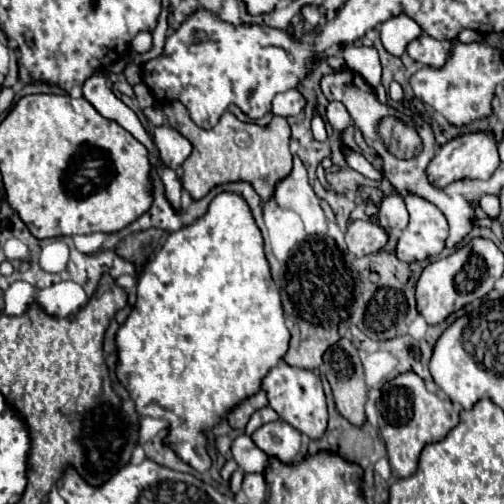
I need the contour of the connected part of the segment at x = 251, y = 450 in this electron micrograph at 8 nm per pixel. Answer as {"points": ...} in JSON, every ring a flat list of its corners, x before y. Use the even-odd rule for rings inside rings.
{"points":[[241,434,231,444,233,460,239,464,243,472,261,472,265,470,267,454,263,450,257,450,253,440,247,434]]}

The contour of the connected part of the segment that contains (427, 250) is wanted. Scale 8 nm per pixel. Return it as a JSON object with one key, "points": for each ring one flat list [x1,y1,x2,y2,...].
{"points":[[413,194,405,196,405,204,409,210,409,226,399,238,397,256,403,262,415,262,439,254,447,240,445,214,437,206]]}

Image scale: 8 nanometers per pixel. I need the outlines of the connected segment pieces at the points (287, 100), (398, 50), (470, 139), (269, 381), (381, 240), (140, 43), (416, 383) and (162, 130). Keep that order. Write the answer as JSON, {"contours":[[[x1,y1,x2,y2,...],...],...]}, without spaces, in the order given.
{"contours":[[[291,88,291,90,281,92,281,94,277,94,273,98,271,112,279,114,279,116,295,116,305,108,305,104,307,104,307,100,301,94,301,90,299,88]],[[399,14,397,18,383,22,379,28,379,34,381,34,381,42,385,50,393,56,401,56,407,44,415,40,417,36,421,36,421,28,405,14]],[[469,132,469,134,455,136,445,146,441,146,441,150,431,160,427,174,429,174,429,182,435,186,447,186,461,178,487,180,495,172,499,162,501,160,497,154,497,142,493,140,493,134,491,132]],[[279,362,269,374,263,378,261,390,267,394,269,406,279,414,279,418,309,438,319,438,327,426,327,398,323,392,321,378,313,370,297,368,287,362]],[[353,220,347,228,345,242,347,242,349,252,361,258,367,254,383,252,389,242,389,236,381,226,369,220]],[[141,32,141,34,137,34,137,36,133,38,133,42,131,42,131,50,137,52,137,54,145,54,145,52,149,52,151,46,153,46,153,38,151,38,149,32]],[[405,372,383,384,379,402,379,428,387,446,389,462,397,478,411,476,417,470,417,460,425,444,445,438,445,434,459,422,451,400,441,400,437,394,425,388,425,382,413,374]],[[167,124,157,126,153,130,153,140,155,140,155,146,159,148,161,160,173,170,179,168,185,162,185,158,191,154,189,140,179,130,175,130]]]}

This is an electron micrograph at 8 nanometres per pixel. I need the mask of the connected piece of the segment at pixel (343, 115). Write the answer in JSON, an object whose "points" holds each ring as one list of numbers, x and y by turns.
{"points":[[329,102,325,108,325,118,333,126,333,130,337,130,339,134,343,134,351,126,349,112,345,110,345,106,341,102]]}

